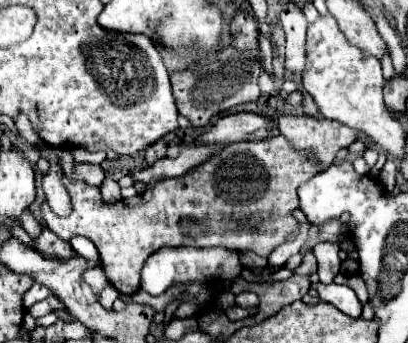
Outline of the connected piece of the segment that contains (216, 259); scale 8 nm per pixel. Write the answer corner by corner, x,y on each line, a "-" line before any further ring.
165,247
153,253
143,269
141,269
141,289
149,295
161,295
165,293
173,283
187,283
187,281
229,281
237,275
241,275
243,267
239,261
237,251
227,251
221,247
209,247
209,249
195,249
195,247

